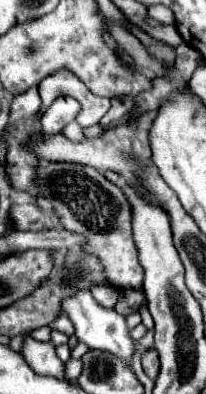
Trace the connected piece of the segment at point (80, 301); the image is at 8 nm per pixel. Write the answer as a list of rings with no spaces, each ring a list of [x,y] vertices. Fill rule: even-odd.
[[[78,291],[78,295],[64,299],[64,313],[72,319],[74,327],[76,327],[76,337],[78,341],[86,343],[90,349],[100,349],[100,351],[108,351],[112,355],[116,355],[120,361],[124,361],[126,365],[132,367],[132,357],[136,353],[136,341],[130,337],[126,321],[120,313],[116,313],[114,309],[104,309],[100,307],[94,297],[90,295],[90,291]]]

